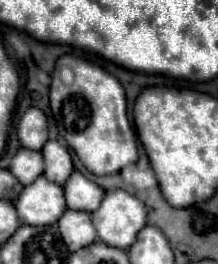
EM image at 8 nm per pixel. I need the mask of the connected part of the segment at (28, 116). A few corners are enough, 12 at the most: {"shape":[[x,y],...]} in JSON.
{"shape":[[39,108],[19,120],[23,148],[41,150],[47,142],[47,120]]}

